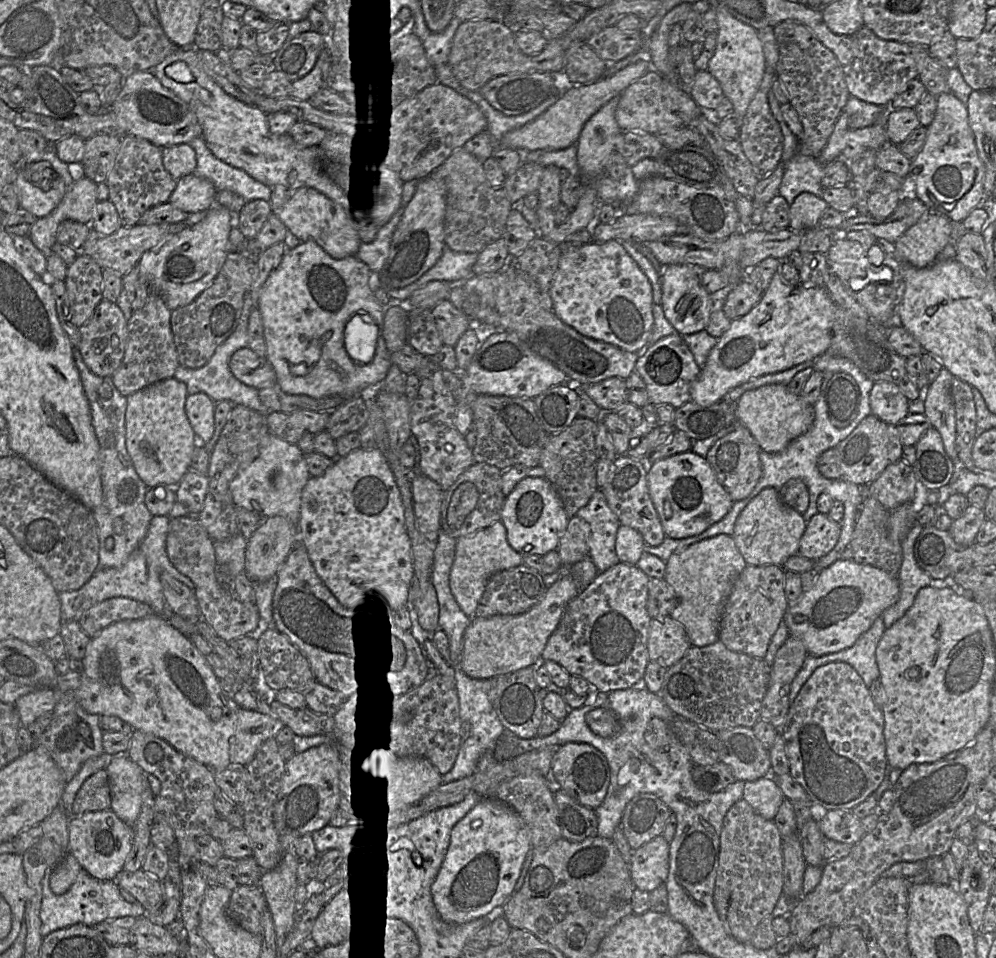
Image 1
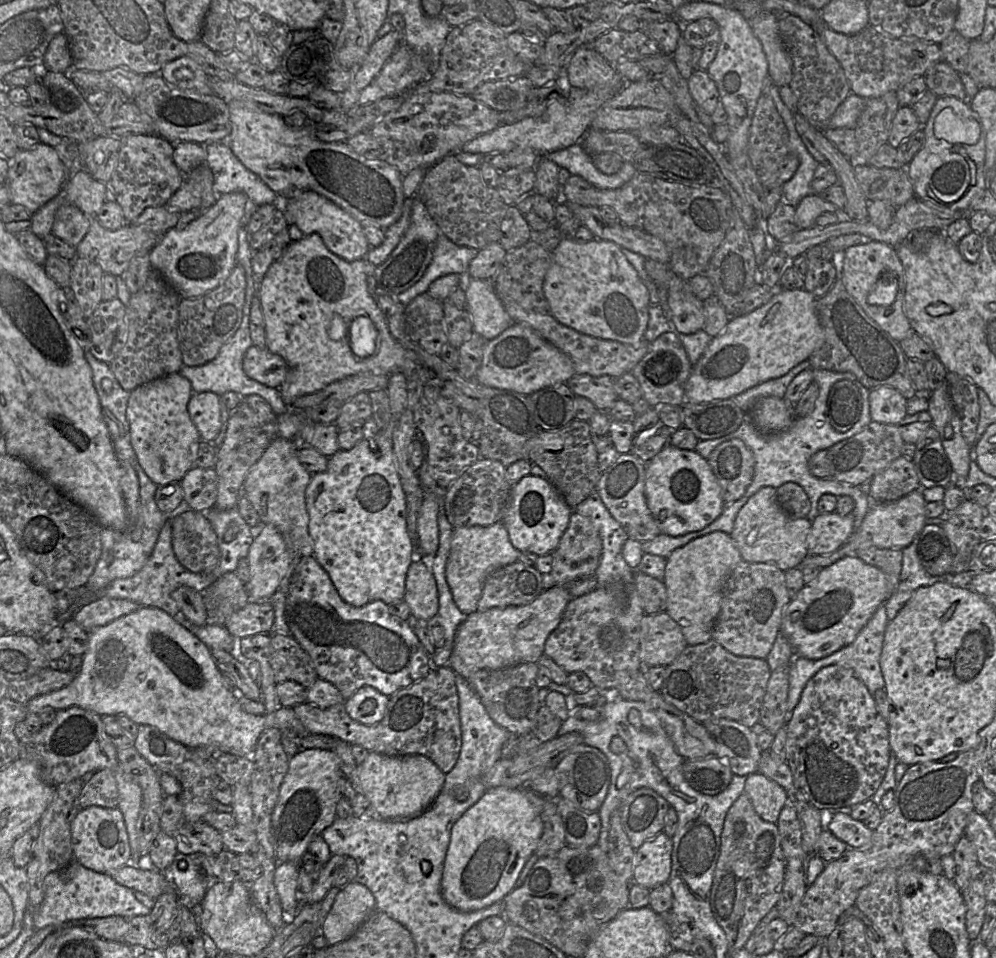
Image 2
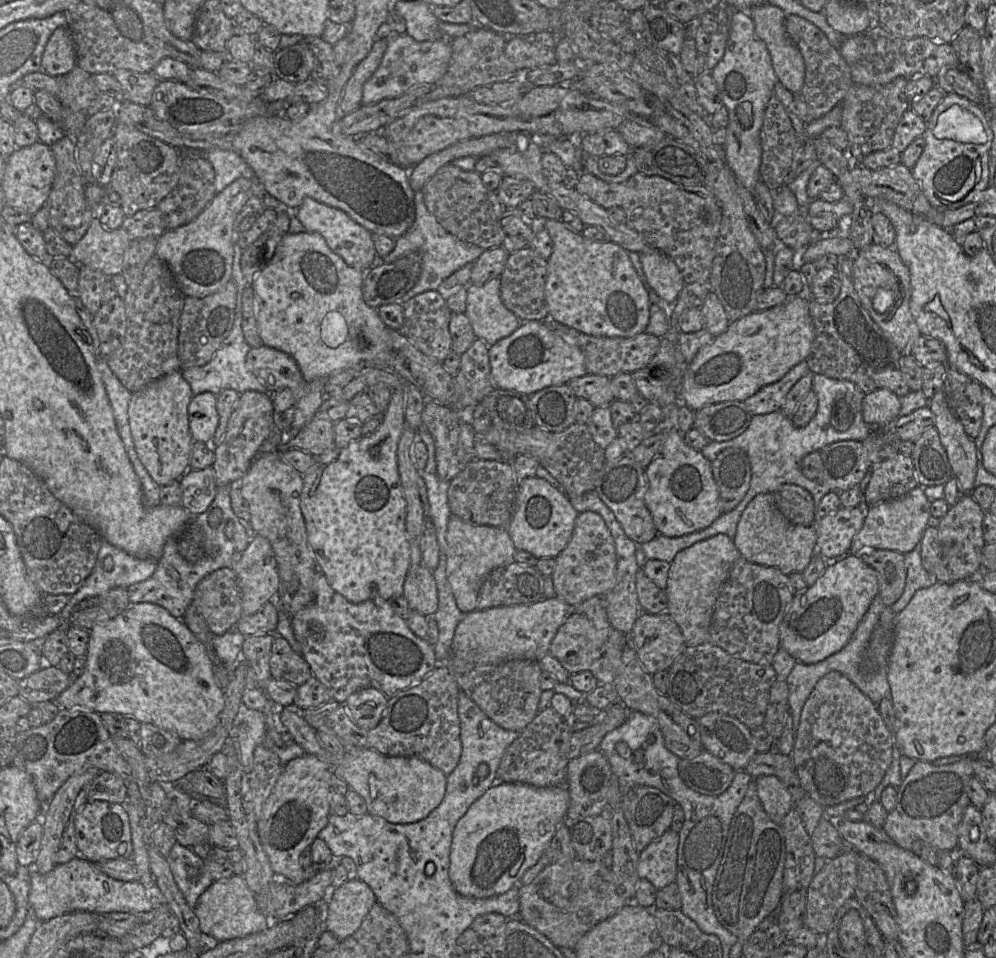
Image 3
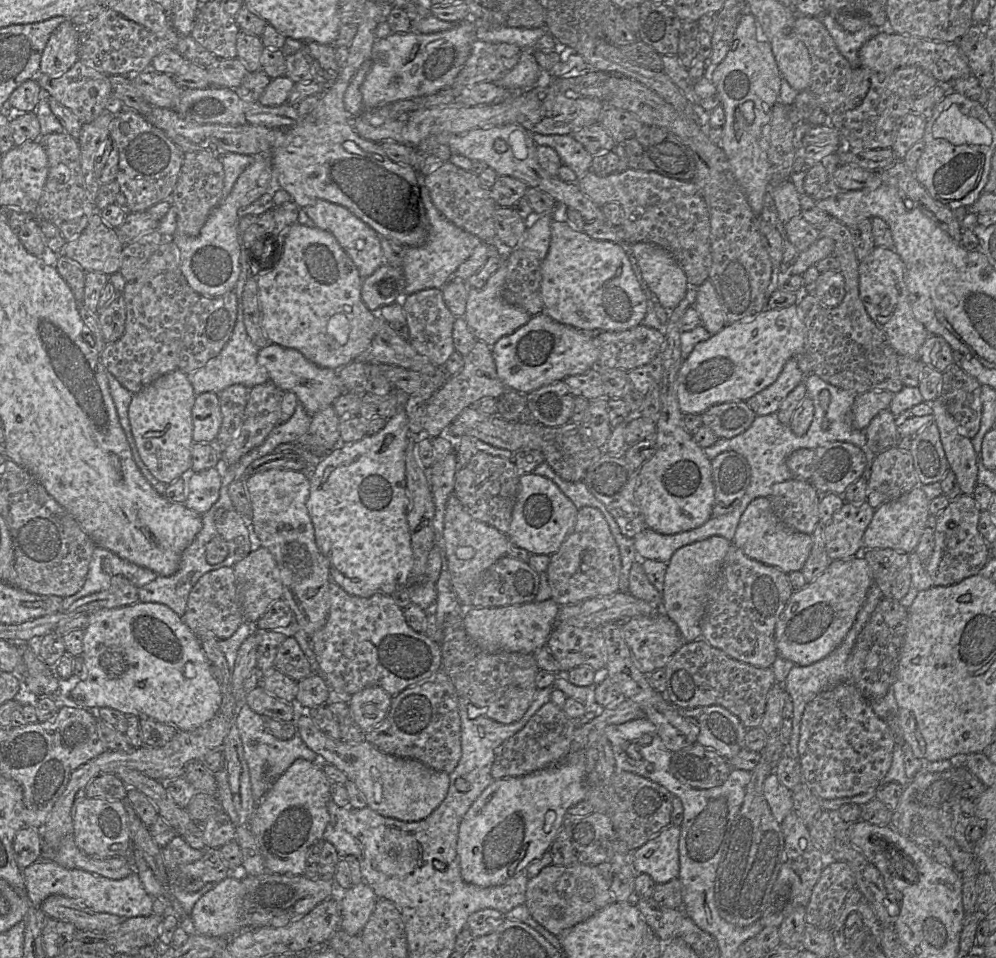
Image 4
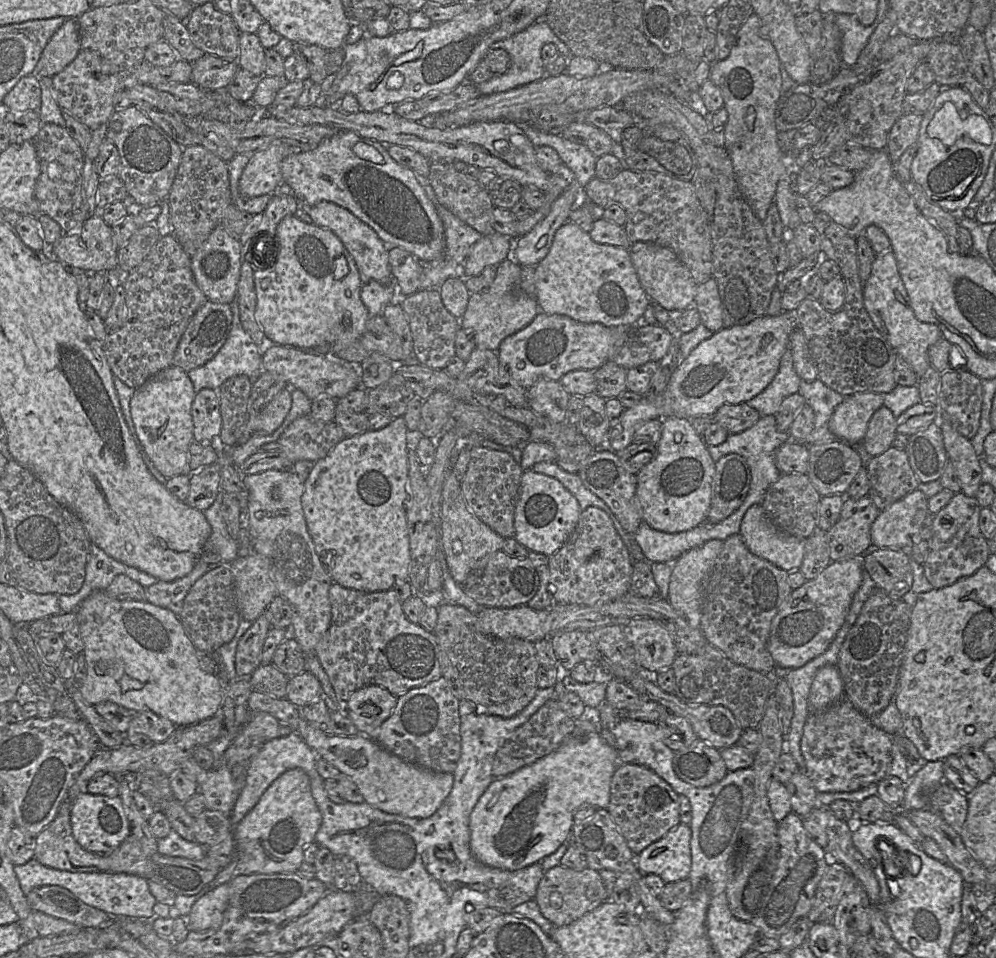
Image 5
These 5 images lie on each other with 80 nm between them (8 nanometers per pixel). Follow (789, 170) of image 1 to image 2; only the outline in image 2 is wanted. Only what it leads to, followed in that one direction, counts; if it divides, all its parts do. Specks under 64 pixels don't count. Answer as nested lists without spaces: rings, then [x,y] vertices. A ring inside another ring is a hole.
[[[775,84],[770,89],[771,97],[777,111],[789,133],[789,154],[795,154],[799,159],[799,167],[793,177],[782,185],[783,199],[792,206],[797,206],[806,196],[813,194],[811,181],[819,162],[809,153],[799,136],[794,123],[793,112],[785,105],[780,97],[779,87]]]

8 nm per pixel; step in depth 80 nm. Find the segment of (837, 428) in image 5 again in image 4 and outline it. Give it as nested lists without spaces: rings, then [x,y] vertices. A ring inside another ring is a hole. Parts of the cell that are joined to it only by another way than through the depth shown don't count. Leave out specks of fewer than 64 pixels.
[[[870,390],[857,395],[851,408],[852,427],[864,431],[880,411],[889,410],[893,395],[886,390]]]

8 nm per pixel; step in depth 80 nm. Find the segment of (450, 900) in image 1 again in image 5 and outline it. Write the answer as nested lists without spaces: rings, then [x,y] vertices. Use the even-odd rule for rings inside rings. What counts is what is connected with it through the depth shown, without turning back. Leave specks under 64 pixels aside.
[[[594,711],[575,720],[572,733],[547,756],[501,778],[493,779],[470,815],[470,848],[483,864],[516,871],[541,862],[563,843],[568,843],[574,826],[573,813],[582,804],[607,808],[612,776],[619,764],[618,752],[600,735]]]

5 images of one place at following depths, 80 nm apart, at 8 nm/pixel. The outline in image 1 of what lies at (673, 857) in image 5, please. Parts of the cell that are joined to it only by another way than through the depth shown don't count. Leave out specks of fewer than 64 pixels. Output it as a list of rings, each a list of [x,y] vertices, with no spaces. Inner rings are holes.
[[[657,836],[635,850],[628,864],[635,888],[651,892],[664,885],[669,873],[669,843]]]

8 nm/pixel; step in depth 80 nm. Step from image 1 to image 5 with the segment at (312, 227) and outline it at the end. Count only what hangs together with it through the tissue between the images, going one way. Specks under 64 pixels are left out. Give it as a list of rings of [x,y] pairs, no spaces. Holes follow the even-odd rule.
[[[321,201],[313,205],[300,203],[300,208],[313,219],[315,225],[329,229],[341,240],[346,251],[355,261],[363,284],[371,280],[381,283],[393,282],[388,256],[389,246],[379,238],[377,233],[370,226],[361,221],[346,208],[332,202]]]

